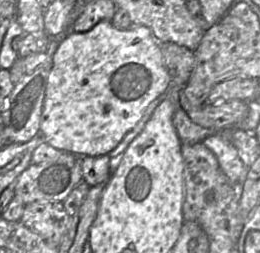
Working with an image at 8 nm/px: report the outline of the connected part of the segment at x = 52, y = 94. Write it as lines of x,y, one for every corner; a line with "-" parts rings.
102,20
89,31
71,32
53,55
40,133
46,143
62,151
107,155
140,121
148,105
166,93
171,81
158,41
147,26
119,30

